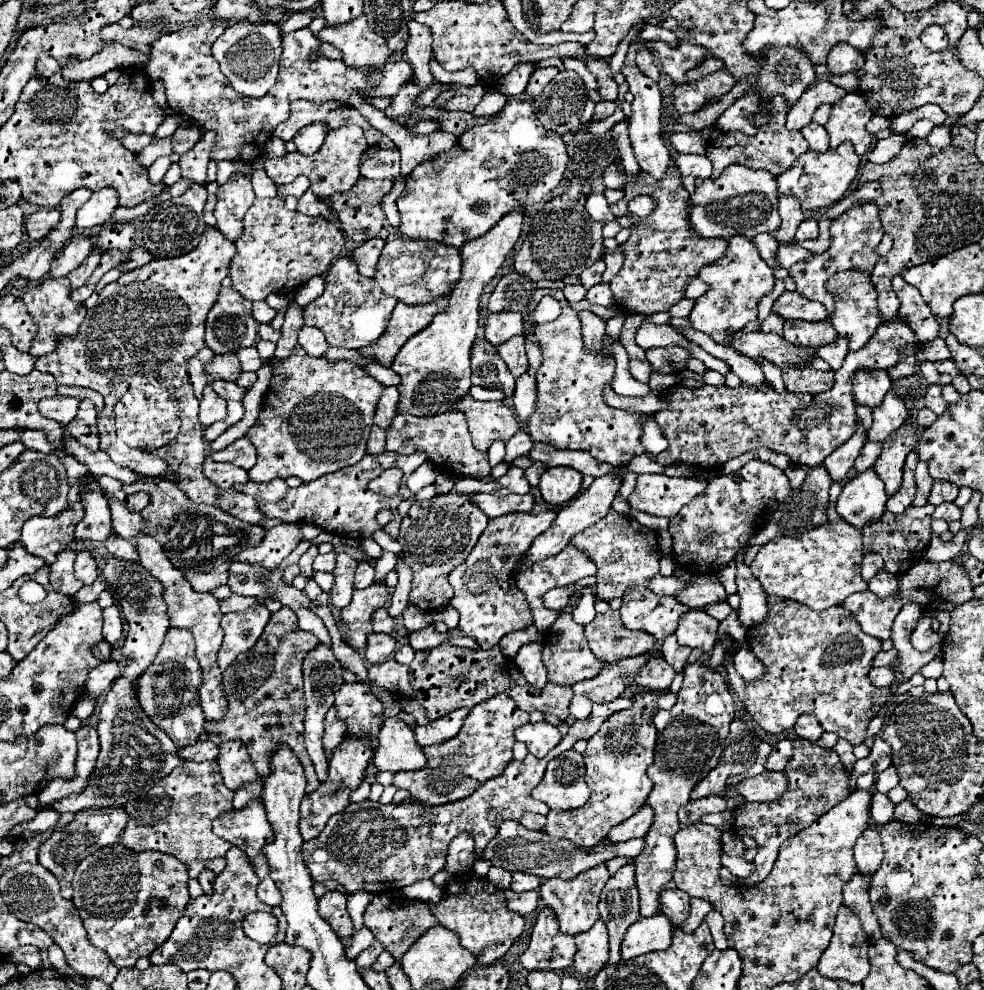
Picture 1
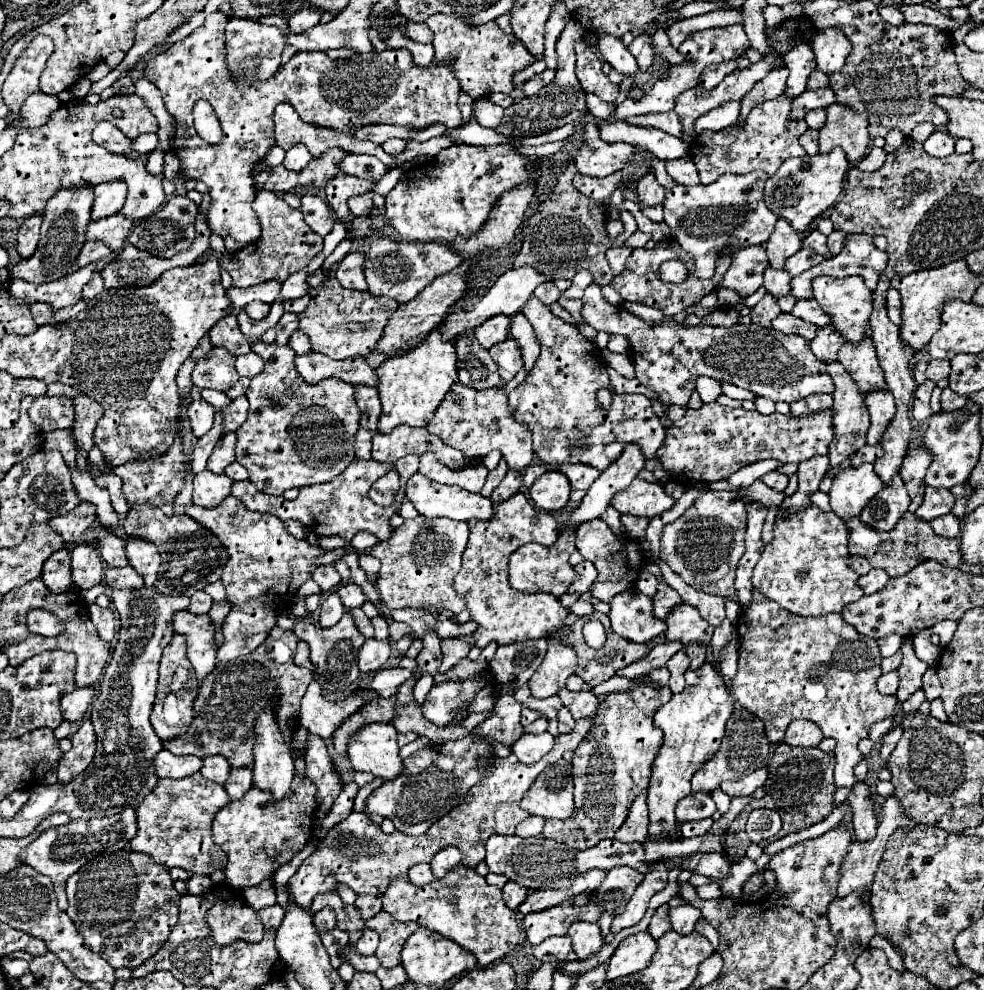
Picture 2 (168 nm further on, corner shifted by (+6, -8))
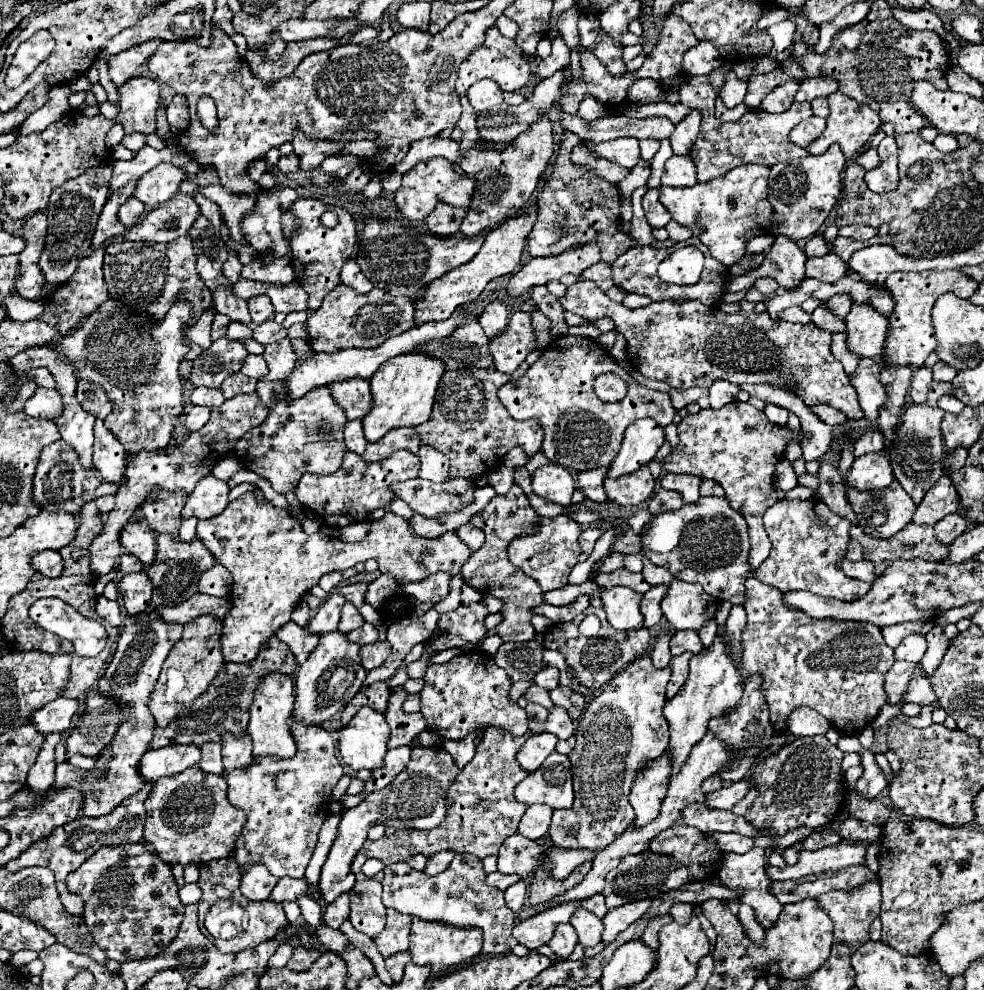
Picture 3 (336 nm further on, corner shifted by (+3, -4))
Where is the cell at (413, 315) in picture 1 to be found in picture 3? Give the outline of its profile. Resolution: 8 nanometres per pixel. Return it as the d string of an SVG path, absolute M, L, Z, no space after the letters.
M537 206L529 208L527 214L521 214L521 216L515 216L513 220L507 220L505 224L501 224L501 228L495 228L493 232L489 232L485 236L485 244L481 246L481 250L475 254L473 260L469 260L463 266L453 268L449 274L441 276L439 280L433 280L429 286L425 286L423 296L415 300L415 324L421 326L429 320L449 318L455 308L473 302L483 292L487 282L491 282L493 278L509 276L511 272L515 272L519 268L519 262L521 262L525 238L535 224L535 214L537 214Z

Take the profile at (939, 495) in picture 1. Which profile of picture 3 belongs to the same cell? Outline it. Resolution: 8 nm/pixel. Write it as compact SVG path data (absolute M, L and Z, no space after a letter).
M941 476L925 494L913 516L915 524L935 524L959 508L959 494L949 476Z

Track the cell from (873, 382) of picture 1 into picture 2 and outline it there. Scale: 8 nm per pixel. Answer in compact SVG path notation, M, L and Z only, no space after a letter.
M866 336L866 340L862 340L862 344L858 344L858 346L846 342L846 346L840 348L838 360L844 364L844 368L856 380L858 388L864 394L870 388L882 388L882 390L886 388L882 368L878 364L874 344L872 344L870 336Z

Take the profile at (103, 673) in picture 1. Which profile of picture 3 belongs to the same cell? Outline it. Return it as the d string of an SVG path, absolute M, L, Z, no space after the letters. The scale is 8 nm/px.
M57 698L49 704L45 704L45 708L37 710L33 714L33 724L37 726L39 732L49 734L49 732L65 732L71 726L71 718L77 712L79 702L71 700L71 698Z

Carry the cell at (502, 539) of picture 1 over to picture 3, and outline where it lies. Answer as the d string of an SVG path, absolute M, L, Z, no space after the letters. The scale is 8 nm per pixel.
M513 486L507 494L495 496L469 522L483 530L485 542L479 550L471 552L461 574L463 574L465 584L479 590L481 594L489 594L503 602L503 610L499 612L503 620L495 626L495 634L501 636L503 642L529 642L535 636L531 618L535 616L535 606L543 604L543 590L541 586L537 586L535 580L531 580L523 572L513 572L513 564L509 564L509 558L507 558L507 546L521 534L537 532L539 518L541 516L533 510L525 492L519 486Z

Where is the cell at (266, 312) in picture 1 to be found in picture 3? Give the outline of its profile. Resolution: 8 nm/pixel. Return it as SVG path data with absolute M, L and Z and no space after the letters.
M255 296L249 300L249 312L253 318L253 324L263 324L265 320L273 318L273 304L269 300L269 296Z

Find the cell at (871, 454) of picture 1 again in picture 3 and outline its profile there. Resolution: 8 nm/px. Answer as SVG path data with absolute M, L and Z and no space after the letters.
M877 430L865 432L857 442L855 442L855 458L863 456L863 454L871 454L871 452L881 452L883 450L883 436Z

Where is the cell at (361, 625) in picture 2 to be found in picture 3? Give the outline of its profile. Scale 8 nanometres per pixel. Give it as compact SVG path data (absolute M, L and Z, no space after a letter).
M345 604L343 610L341 610L341 622L339 622L339 628L341 632L351 632L355 628L361 628L365 624L363 616L359 614L359 610L353 606L353 604Z

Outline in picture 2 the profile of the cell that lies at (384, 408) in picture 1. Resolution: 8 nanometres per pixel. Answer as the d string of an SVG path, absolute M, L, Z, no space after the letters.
M360 384L354 386L354 390L356 390L356 404L362 412L360 426L370 428L370 432L374 432L378 418L380 418L380 412L382 412L378 392L376 392L374 386L360 386Z

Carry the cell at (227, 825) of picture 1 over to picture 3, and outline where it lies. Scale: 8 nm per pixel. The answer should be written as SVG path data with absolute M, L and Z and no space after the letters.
M299 720L293 723L291 732L296 744L293 758L255 760L249 768L225 776L231 806L243 810L247 816L233 850L241 874L255 864L263 864L277 878L303 878L317 844L317 834L327 818L331 790L343 776L343 766L335 756L333 738L325 728Z

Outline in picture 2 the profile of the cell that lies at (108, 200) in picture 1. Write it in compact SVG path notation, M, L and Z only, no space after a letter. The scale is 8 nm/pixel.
M122 180L106 182L94 186L94 208L92 208L92 220L98 220L102 216L110 216L122 210L122 204L126 200L126 184Z

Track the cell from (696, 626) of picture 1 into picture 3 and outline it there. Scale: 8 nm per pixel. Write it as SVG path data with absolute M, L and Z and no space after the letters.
M673 580L661 602L661 610L675 630L699 630L715 618L719 602L709 596L699 584Z

